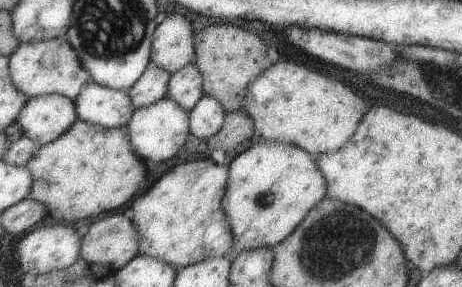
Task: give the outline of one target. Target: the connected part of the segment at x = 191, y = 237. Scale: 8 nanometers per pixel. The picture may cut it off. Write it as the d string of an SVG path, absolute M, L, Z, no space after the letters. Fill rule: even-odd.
M211 159L204 160L193 160L188 161L187 163L182 163L175 167L172 167L170 171L166 171L146 193L142 193L142 195L138 195L136 199L132 202L129 214L130 218L135 225L135 230L139 234L139 246L138 246L138 254L148 257L153 257L159 259L160 261L166 262L167 264L172 265L176 269L185 268L198 262L204 261L208 258L213 258L216 256L225 256L233 246L233 235L230 229L229 221L227 220L226 214L224 213L222 207L222 198L224 197L224 192L226 189L226 184L228 183L229 169L226 165L219 166L214 164Z

